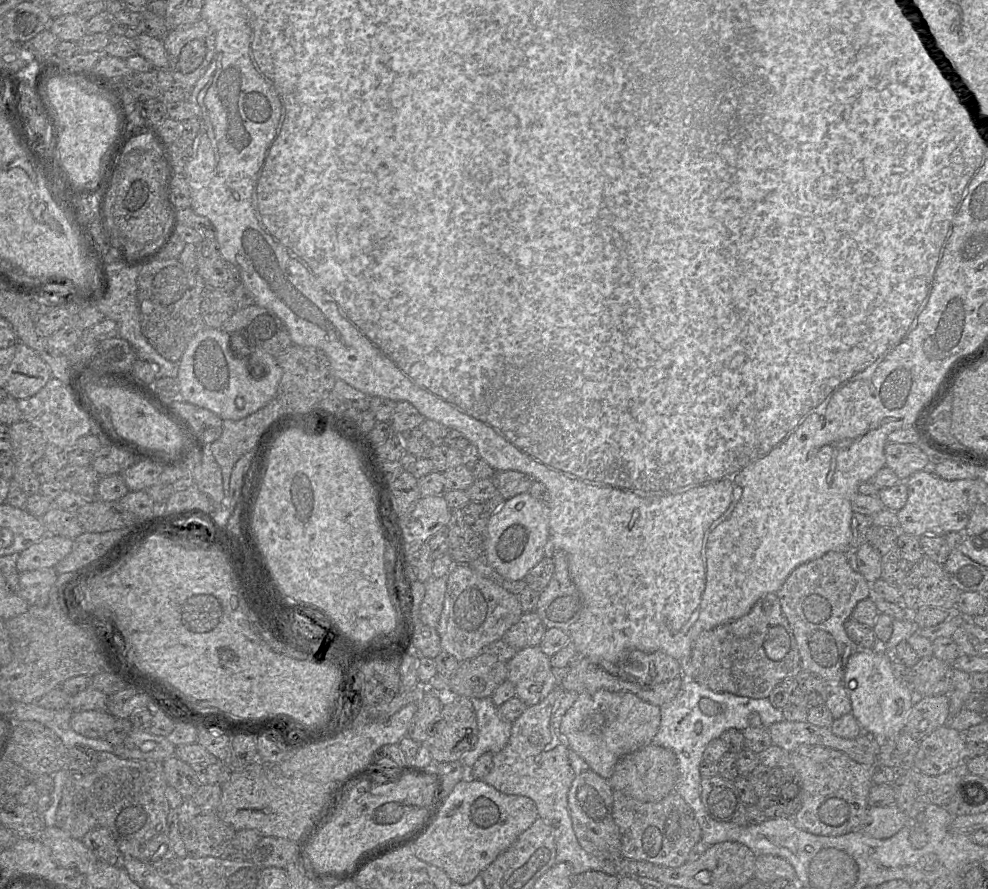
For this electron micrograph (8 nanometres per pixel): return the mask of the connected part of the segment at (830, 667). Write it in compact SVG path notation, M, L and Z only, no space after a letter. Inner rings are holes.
M829 551L792 571L776 595L793 631L801 658L801 670L815 673L827 683L842 684L848 659L858 650L846 633L845 623L851 618L856 605L871 596L871 583L851 568L845 553Z

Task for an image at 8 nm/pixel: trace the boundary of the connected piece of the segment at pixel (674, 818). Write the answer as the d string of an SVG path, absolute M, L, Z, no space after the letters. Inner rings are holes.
M613 790L613 800L613 819L619 828L621 855L624 858L663 867L679 867L688 861L692 848L702 838L692 809L675 790L657 802L641 802Z

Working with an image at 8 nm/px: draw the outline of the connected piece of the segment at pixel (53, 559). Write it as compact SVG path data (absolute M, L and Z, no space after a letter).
M47 533L44 538L19 554L16 564L18 572L54 568L71 552L73 542L74 539Z

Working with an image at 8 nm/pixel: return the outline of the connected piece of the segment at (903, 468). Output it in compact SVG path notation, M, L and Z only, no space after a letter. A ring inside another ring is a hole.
M887 442L884 452L885 466L893 470L901 481L906 481L914 473L931 467L928 455L918 444Z

